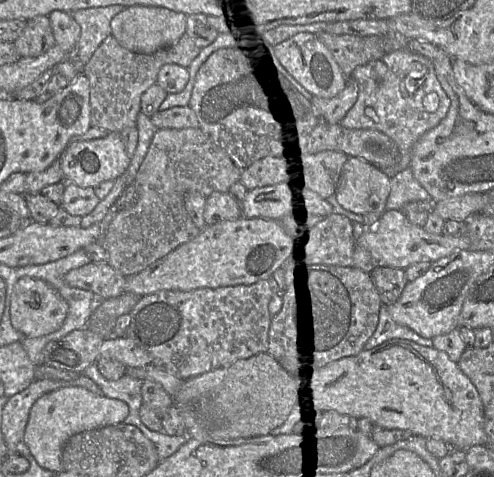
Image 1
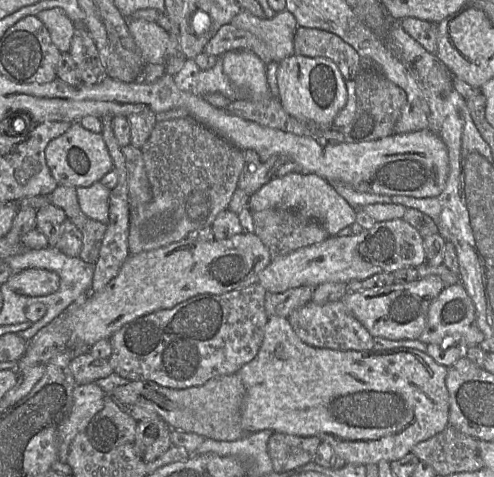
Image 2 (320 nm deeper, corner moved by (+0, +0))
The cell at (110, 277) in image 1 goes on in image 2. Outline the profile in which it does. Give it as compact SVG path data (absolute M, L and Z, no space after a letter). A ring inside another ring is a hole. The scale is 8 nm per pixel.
M39 268L15 271L6 284L16 293L30 297L55 293L60 286L57 273Z

